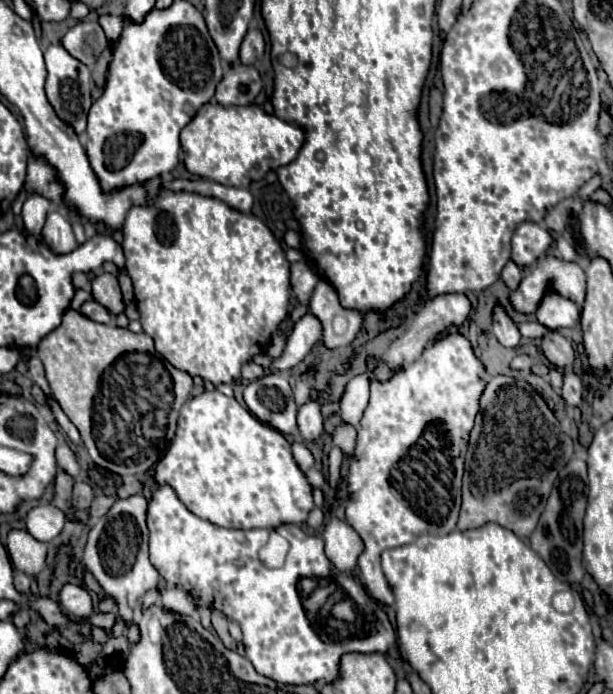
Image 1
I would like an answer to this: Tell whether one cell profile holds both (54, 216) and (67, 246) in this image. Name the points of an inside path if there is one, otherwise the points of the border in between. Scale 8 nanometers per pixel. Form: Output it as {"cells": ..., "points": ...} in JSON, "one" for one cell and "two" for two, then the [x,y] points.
{"cells":"one","points":[[66,232]]}

